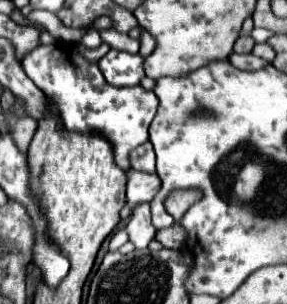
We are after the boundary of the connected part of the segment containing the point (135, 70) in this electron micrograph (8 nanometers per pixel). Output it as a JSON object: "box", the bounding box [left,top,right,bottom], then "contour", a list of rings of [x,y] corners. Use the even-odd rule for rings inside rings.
{"box":[100,50,146,86],"contour":[[[110,50],[104,60],[100,60],[100,70],[108,84],[114,86],[136,86],[146,76],[144,58],[140,54]]]}

